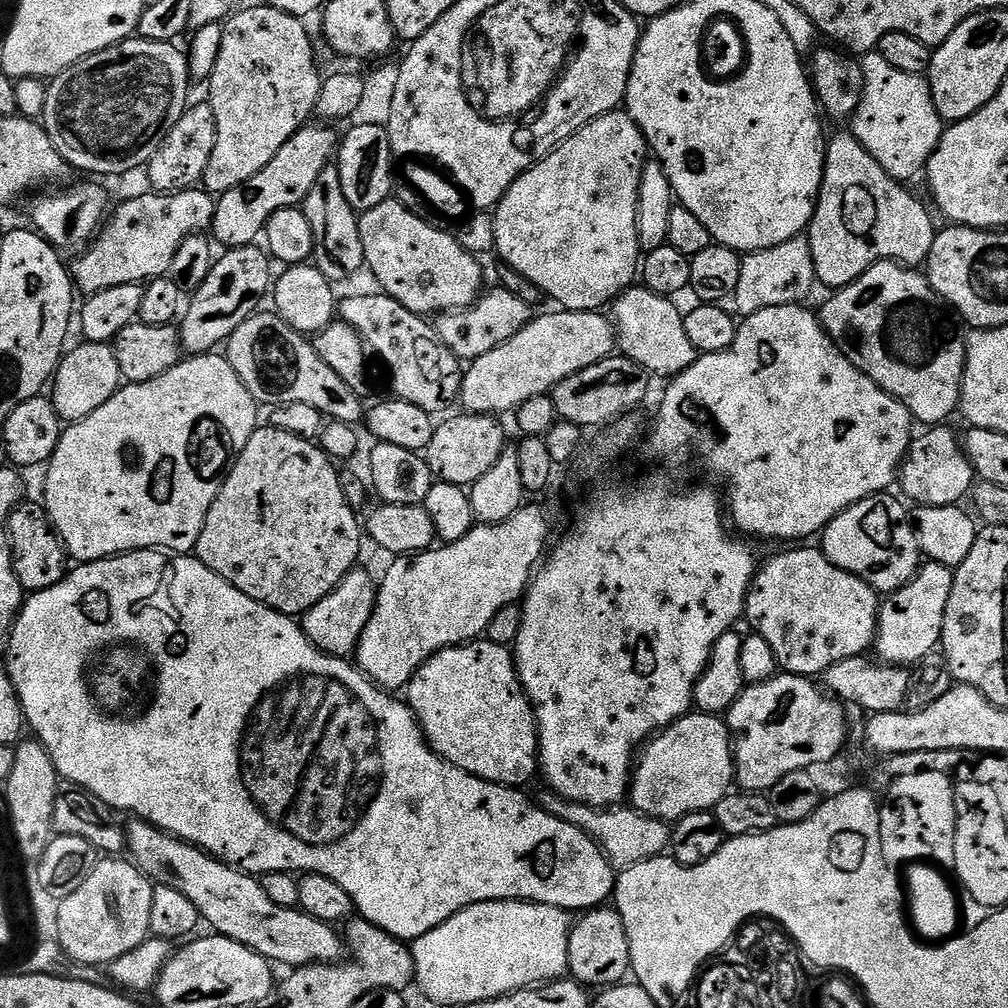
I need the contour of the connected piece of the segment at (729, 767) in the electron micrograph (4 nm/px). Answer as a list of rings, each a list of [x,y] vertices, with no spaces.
[[[693,710],[643,745],[634,764],[630,804],[637,812],[647,816],[675,822],[695,812],[713,811],[718,802],[722,802],[722,798],[733,791],[735,778],[736,757],[727,723],[719,716],[708,716],[702,711]]]

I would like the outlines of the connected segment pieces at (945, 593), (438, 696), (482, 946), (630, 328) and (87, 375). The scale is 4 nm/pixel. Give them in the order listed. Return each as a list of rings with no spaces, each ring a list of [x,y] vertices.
[[[925,563],[910,583],[891,593],[881,603],[874,652],[883,663],[916,666],[937,651],[946,614],[946,602],[950,602],[952,574],[951,568]]]
[[[481,638],[471,644],[436,652],[409,682],[406,703],[420,722],[424,739],[446,763],[492,784],[524,786],[532,775],[537,775],[540,729],[536,727],[536,710],[524,692],[520,675],[516,673],[516,658],[511,647]]]
[[[491,900],[464,908],[442,926],[411,941],[415,983],[424,990],[424,996],[436,1004],[464,1004],[493,1000],[519,988],[531,988],[559,980],[568,972],[568,947],[573,917],[563,908],[545,904],[529,904],[526,900]]]
[[[633,286],[617,296],[610,308],[619,351],[653,377],[671,378],[682,374],[698,358],[694,342],[686,335],[685,313],[672,304],[675,303],[667,296],[654,294],[643,286]]]
[[[80,342],[76,349],[69,351],[60,361],[54,379],[50,384],[50,399],[56,413],[64,422],[82,422],[94,410],[103,408],[108,401],[121,391],[122,377],[118,358],[112,344],[90,344]]]

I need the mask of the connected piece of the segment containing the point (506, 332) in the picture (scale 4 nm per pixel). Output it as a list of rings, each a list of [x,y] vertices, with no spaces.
[[[493,288],[493,292],[485,291],[471,308],[445,312],[435,317],[434,327],[440,341],[462,362],[471,362],[482,358],[482,354],[490,354],[490,350],[514,338],[514,334],[518,334],[518,330],[525,328],[532,320],[533,305],[522,302],[522,298],[510,294],[505,288]]]

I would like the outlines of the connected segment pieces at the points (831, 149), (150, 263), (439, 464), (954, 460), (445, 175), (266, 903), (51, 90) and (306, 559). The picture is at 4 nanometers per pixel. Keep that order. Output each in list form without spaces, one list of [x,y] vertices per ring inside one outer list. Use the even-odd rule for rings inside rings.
[[[845,134],[827,141],[820,201],[806,229],[816,279],[821,285],[824,283],[828,290],[842,289],[883,260],[904,266],[925,263],[938,225],[932,221],[927,206],[904,188],[901,181],[890,178],[878,166],[855,136]]]
[[[191,188],[185,192],[170,192],[167,194],[147,194],[148,196],[132,196],[120,205],[111,209],[110,215],[96,239],[75,257],[70,275],[75,287],[84,294],[110,290],[110,286],[123,284],[144,284],[156,280],[159,276],[167,276],[172,271],[174,254],[186,242],[186,238],[193,234],[204,234],[211,229],[216,217],[216,200],[213,193]]]
[[[459,414],[449,420],[436,424],[434,438],[430,438],[430,446],[426,450],[426,459],[433,473],[443,483],[471,486],[475,484],[494,462],[504,453],[504,428],[495,415],[477,416],[475,414]]]
[[[932,426],[924,433],[917,435],[911,446],[908,447],[908,455],[904,458],[904,463],[898,473],[898,488],[905,492],[903,495],[916,503],[916,506],[933,508],[934,506],[959,505],[960,499],[967,497],[974,488],[974,473],[972,464],[968,461],[967,455],[962,447],[958,436],[948,429],[948,426]]]
[[[392,149],[392,159],[400,203],[427,224],[459,226],[469,216],[483,211],[469,188],[464,187],[460,177],[456,176],[456,172],[449,168],[448,164],[444,164],[444,161],[420,151],[407,153],[400,152],[399,149]]]
[[[133,819],[131,823],[126,828],[126,848],[129,853],[132,851],[130,856],[136,867],[156,884],[182,890],[198,906],[201,921],[209,924],[215,935],[242,942],[242,946],[262,954],[273,965],[288,964],[289,969],[306,964],[335,964],[345,955],[345,941],[333,925],[315,920],[303,910],[278,906],[257,877],[223,864],[145,820]]]
[[[129,38],[123,40],[121,44],[110,46],[106,50],[96,52],[92,56],[87,56],[85,60],[80,60],[74,66],[70,66],[64,72],[51,77],[46,94],[46,110],[42,117],[42,126],[48,131],[50,142],[62,154],[62,158],[73,169],[81,168],[84,172],[93,172],[96,176],[124,176],[127,172],[132,172],[135,168],[143,169],[152,155],[162,146],[164,139],[174,130],[174,122],[182,118],[182,114],[190,107],[188,100],[188,84],[190,85],[190,73],[188,71],[188,57],[183,51],[176,49],[177,45],[172,42],[162,40],[145,40],[143,38]]]
[[[257,427],[250,442],[246,442],[246,446],[240,451],[239,456],[227,469],[222,490],[218,494],[214,506],[210,506],[210,514],[206,514],[206,526],[202,526],[202,534],[194,549],[196,559],[202,561],[206,566],[210,566],[210,570],[214,570],[214,574],[226,578],[226,582],[238,586],[238,590],[242,590],[242,594],[250,594],[250,598],[254,598],[254,602],[262,602],[293,618],[303,617],[304,613],[309,612],[315,604],[322,602],[322,598],[326,598],[326,594],[330,594],[336,589],[338,582],[342,582],[342,578],[346,578],[346,574],[357,567],[360,559],[359,542],[362,535],[362,524],[361,521],[360,524],[356,521],[357,509],[352,508],[350,502],[346,500],[346,494],[343,493],[340,481],[341,473],[335,467],[337,468],[337,465],[332,457],[324,451],[319,443],[303,440],[301,436],[295,436],[281,428]]]

